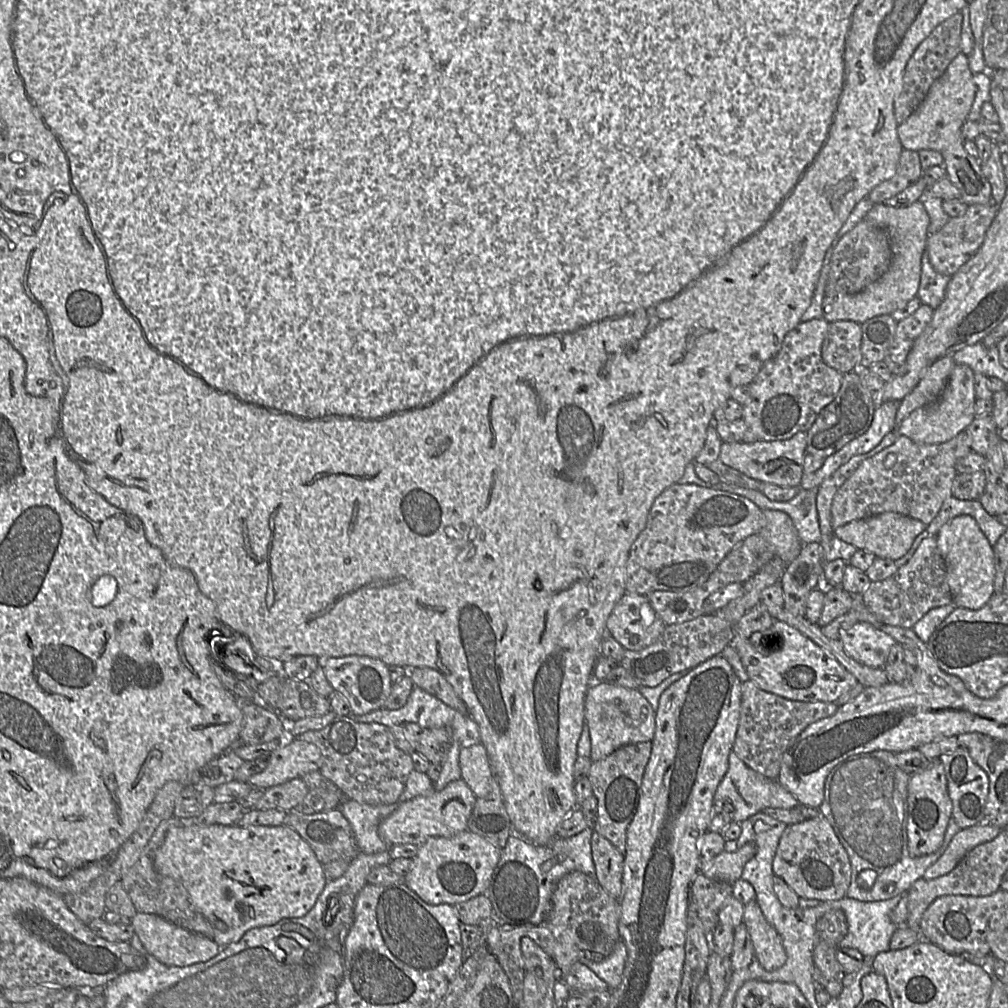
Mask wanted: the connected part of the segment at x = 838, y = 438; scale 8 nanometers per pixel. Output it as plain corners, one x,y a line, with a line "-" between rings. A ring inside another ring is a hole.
862,371
844,374
835,399
818,414
807,431
806,452
814,457
826,459
850,441
863,435
872,423
874,412
875,404
871,394
862,384

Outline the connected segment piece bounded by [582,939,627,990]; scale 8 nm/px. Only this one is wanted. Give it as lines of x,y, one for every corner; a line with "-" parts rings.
620,939
611,954
604,957
602,961
583,960
582,963
605,981
610,988
609,990
613,990
621,983
626,960
627,949
625,943

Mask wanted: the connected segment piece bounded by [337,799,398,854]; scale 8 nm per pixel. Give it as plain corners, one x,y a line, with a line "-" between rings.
343,799
337,808
349,822
360,852
374,854
390,848
379,836
378,826
397,806
398,803
373,806
352,799

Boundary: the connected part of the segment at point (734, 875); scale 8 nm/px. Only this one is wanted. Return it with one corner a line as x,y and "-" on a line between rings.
749,842
732,853
724,850
701,872
709,879
732,884
741,878
744,865
755,853
756,845
754,842

